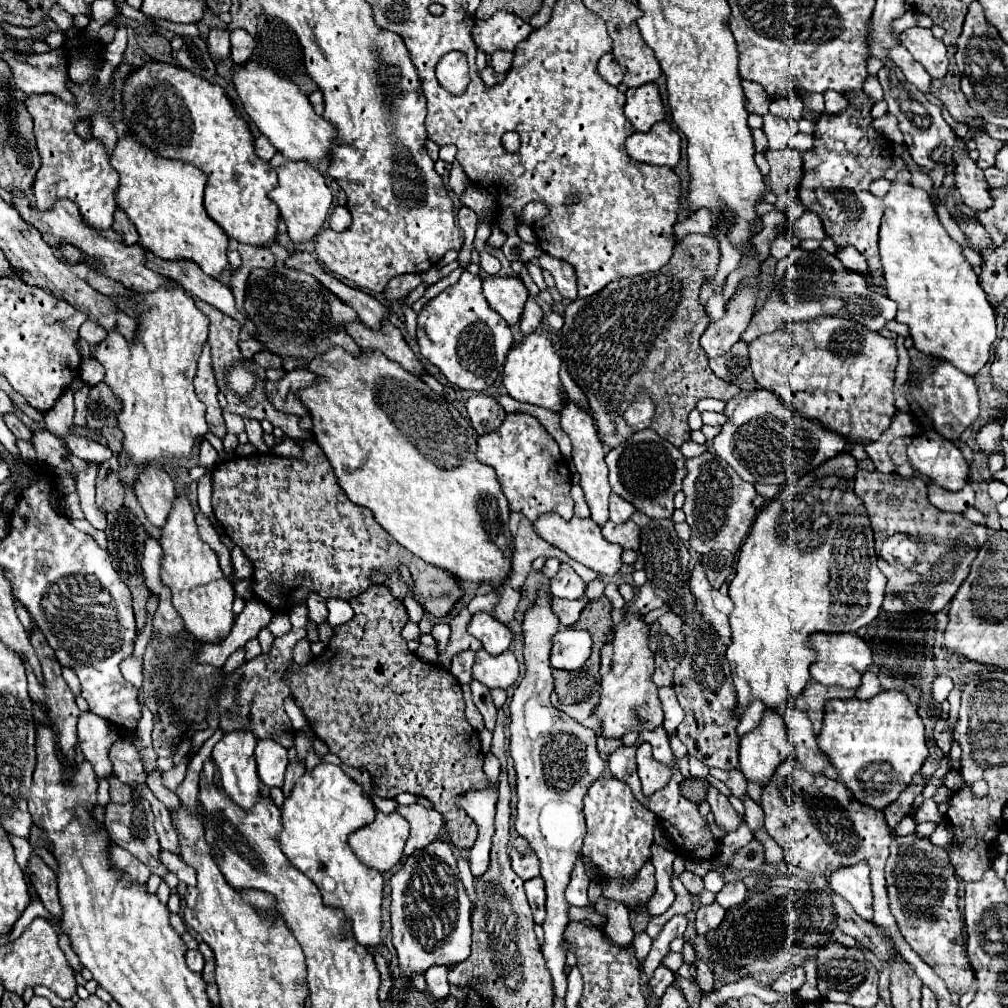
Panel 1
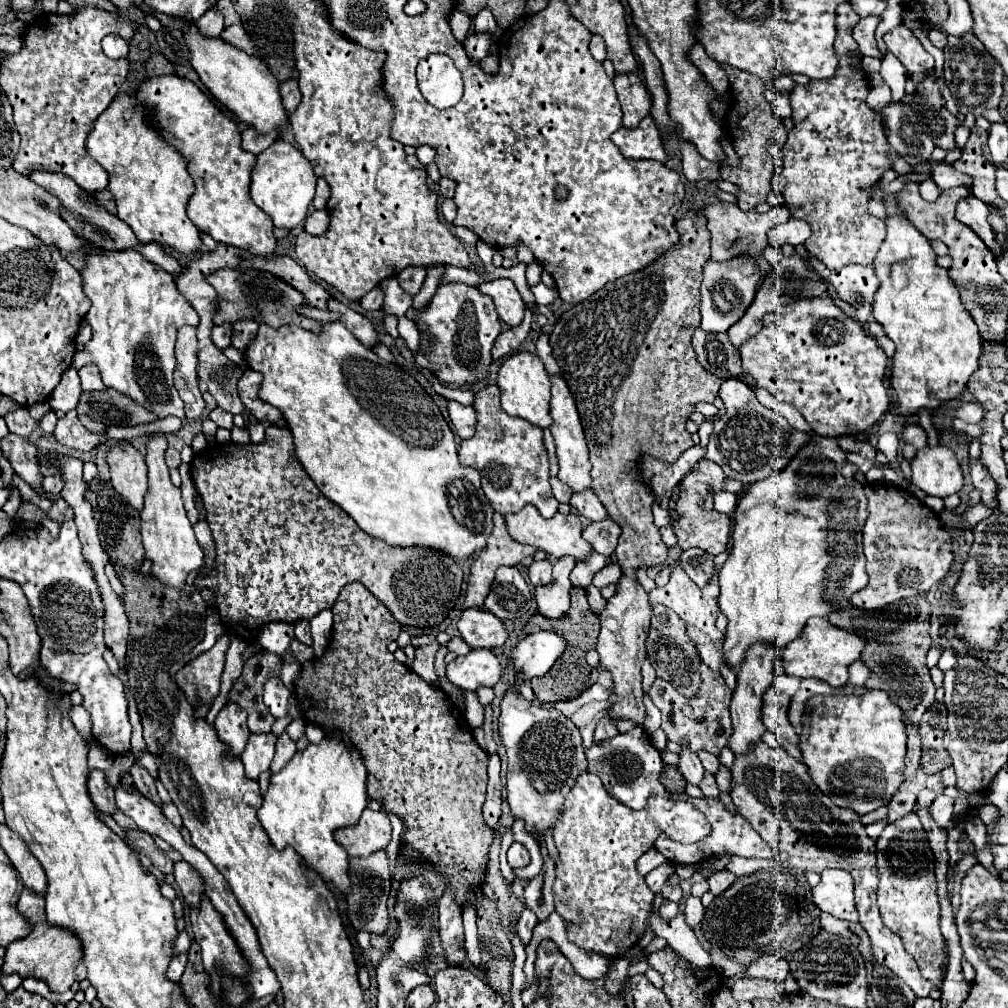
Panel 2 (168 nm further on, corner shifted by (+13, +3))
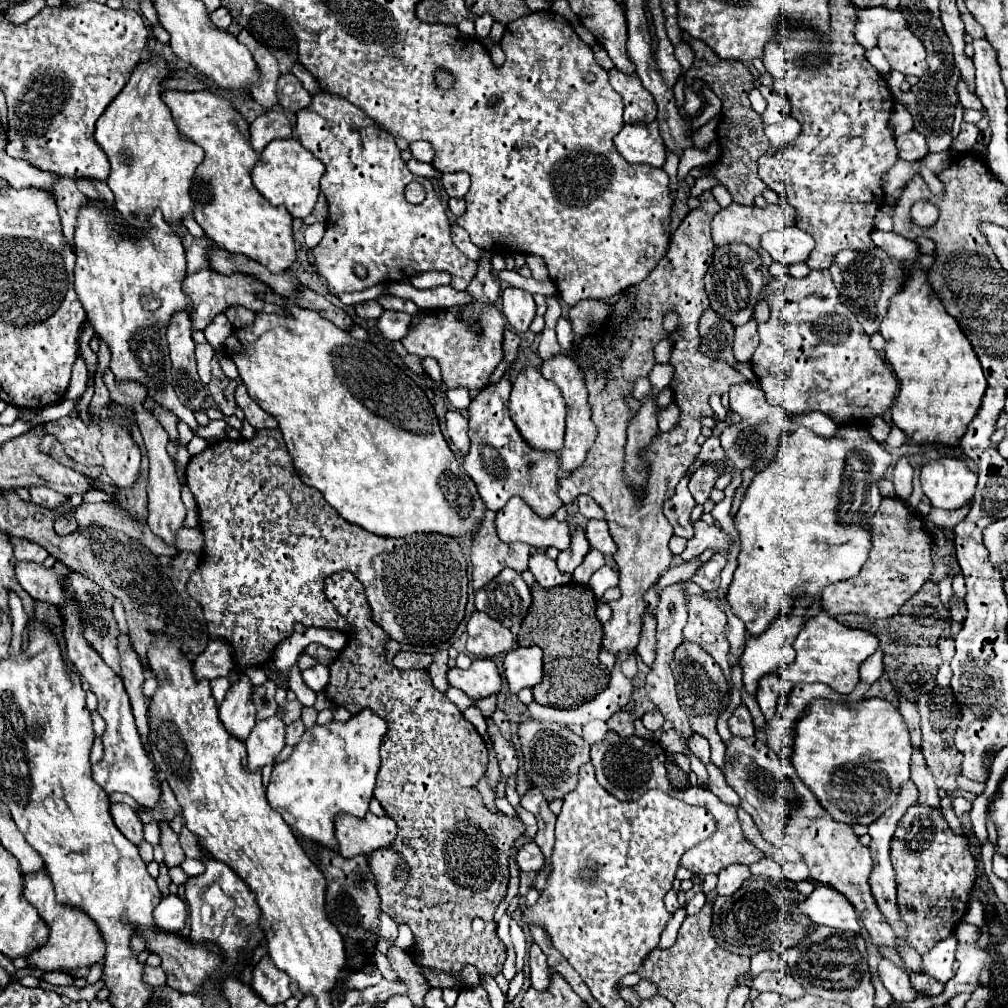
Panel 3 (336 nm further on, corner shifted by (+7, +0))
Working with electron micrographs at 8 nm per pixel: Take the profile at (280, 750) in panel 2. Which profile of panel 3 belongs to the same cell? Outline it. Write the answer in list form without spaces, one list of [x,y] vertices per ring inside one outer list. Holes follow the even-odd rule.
[[[300,719],[294,721],[294,723],[290,723],[286,727],[286,745],[296,745],[300,741],[302,733],[304,733],[304,725],[302,725]]]

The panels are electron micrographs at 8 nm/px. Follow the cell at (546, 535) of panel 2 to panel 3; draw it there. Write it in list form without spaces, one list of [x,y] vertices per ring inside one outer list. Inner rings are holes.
[[[512,497],[500,513],[496,513],[496,531],[504,543],[526,543],[534,549],[556,547],[566,551],[570,547],[572,531],[566,521],[536,515],[520,497]]]

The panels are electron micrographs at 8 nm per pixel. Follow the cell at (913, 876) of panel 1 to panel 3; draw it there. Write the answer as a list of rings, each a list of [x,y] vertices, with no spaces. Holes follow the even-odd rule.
[[[914,805],[906,811],[890,847],[898,887],[898,913],[906,925],[906,943],[924,955],[938,941],[950,937],[966,913],[970,889],[976,879],[974,857],[966,849],[966,839],[948,827],[942,813],[924,805]]]

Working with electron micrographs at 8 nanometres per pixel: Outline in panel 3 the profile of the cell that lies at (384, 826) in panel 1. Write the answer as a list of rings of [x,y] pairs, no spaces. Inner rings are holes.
[[[342,813],[334,819],[334,825],[340,843],[338,853],[342,857],[370,855],[378,849],[386,849],[394,843],[398,831],[396,823],[388,815],[376,817],[372,813],[366,813],[364,819]]]

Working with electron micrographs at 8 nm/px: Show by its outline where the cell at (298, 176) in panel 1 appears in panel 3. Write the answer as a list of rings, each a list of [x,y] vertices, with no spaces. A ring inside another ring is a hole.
[[[274,139],[264,147],[256,167],[252,169],[254,187],[270,201],[270,205],[284,205],[292,219],[304,219],[312,213],[318,193],[320,177],[324,173],[324,163],[318,161],[310,151],[306,151],[296,139]]]

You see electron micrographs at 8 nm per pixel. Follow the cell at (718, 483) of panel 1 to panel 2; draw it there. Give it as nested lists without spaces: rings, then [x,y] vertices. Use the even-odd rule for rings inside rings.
[[[702,460],[702,464],[698,462],[694,466],[694,470],[682,480],[682,494],[680,500],[676,502],[676,512],[680,514],[680,518],[672,524],[674,534],[678,536],[678,546],[682,550],[688,548],[700,548],[708,554],[720,554],[728,548],[728,538],[730,538],[730,516],[726,514],[718,514],[716,510],[706,512],[704,506],[704,498],[708,492],[716,494],[720,492],[722,484],[724,484],[726,476],[722,472],[722,468],[718,468],[718,464],[712,464],[710,460]]]

